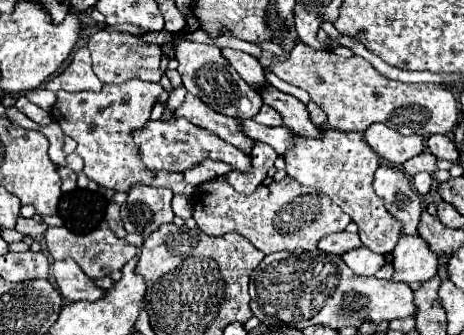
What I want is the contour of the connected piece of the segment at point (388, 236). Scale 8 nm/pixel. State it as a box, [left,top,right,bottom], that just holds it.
[286,129,400,253]

